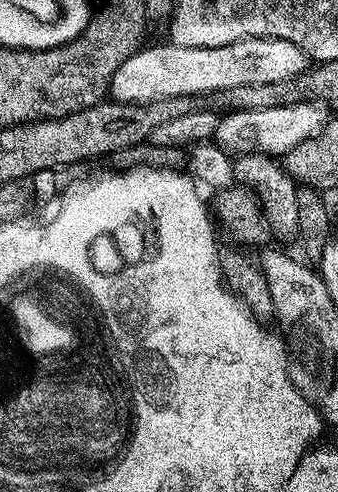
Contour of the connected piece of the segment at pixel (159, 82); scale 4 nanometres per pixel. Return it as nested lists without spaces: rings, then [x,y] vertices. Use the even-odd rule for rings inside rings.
[[[239,39],[225,47],[179,47],[171,41],[165,44],[165,47],[137,49],[112,74],[111,98],[115,102],[147,105],[158,99],[197,97],[207,91],[225,91],[234,85],[286,81],[299,75],[306,67],[304,52],[285,39]]]

